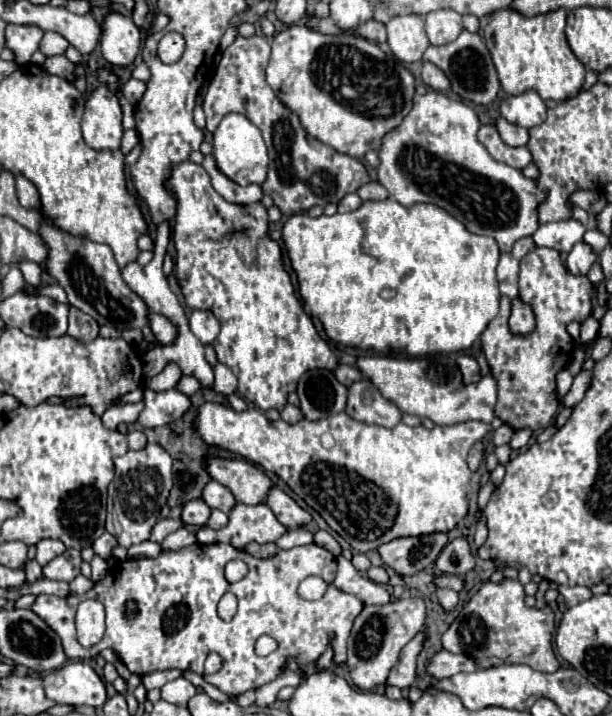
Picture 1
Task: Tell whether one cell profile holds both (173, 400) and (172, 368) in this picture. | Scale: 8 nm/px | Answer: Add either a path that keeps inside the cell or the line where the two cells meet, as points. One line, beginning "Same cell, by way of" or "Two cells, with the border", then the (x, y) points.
Two cells, with the border (144, 387), (148, 387), (150, 390), (155, 390), (156, 392), (163, 392), (166, 390), (176, 389)

